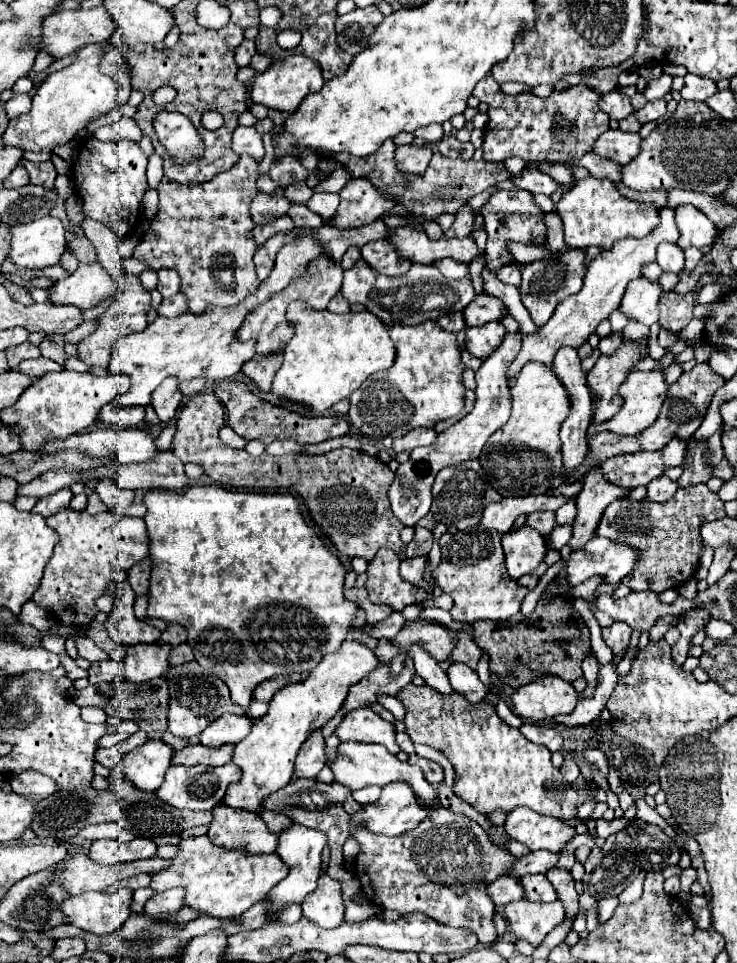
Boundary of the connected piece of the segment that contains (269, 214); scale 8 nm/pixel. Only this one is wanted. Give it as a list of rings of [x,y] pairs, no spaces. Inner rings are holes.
[[[258,193],[250,205],[250,215],[256,223],[270,221],[274,217],[286,215],[292,203],[286,197],[278,197],[272,193]]]

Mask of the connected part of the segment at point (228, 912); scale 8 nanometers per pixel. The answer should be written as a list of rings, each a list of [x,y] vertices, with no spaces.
[[[208,835],[182,839],[178,845],[180,853],[172,859],[168,869],[152,875],[150,887],[154,891],[166,891],[172,887],[184,887],[186,899],[184,905],[204,911],[210,917],[240,917],[252,905],[266,899],[272,885],[288,875],[288,865],[280,861],[276,853],[254,855],[244,849],[226,849],[208,839]]]

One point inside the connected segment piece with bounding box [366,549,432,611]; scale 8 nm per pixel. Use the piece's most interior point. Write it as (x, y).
(385, 585)

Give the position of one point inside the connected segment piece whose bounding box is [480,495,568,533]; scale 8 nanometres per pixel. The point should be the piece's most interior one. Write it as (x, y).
(499, 516)

